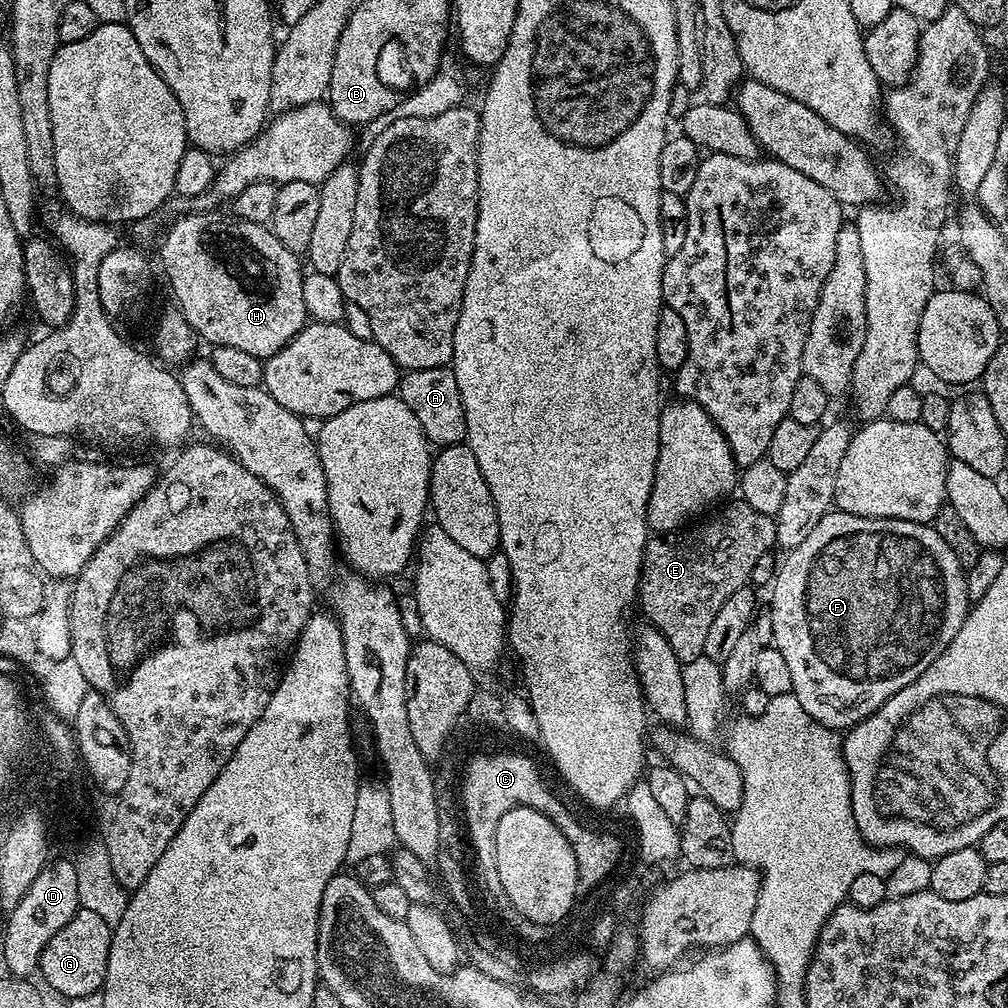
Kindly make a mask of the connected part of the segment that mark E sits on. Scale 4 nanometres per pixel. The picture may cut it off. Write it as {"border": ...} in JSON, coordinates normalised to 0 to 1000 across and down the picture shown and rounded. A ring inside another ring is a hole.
{"border":[[[741,502],[733,503],[734,504],[722,504],[711,514],[711,516],[702,516],[699,520],[691,519],[689,522],[683,522],[678,526],[672,526],[670,528],[644,531],[643,540],[639,544],[639,560],[635,563],[633,603],[636,603],[636,605],[639,606],[639,611],[643,614],[640,616],[642,616],[646,622],[652,623],[661,633],[661,637],[665,637],[665,645],[669,645],[669,649],[675,654],[676,660],[683,659],[686,655],[690,655],[693,651],[698,650],[700,629],[704,626],[704,621],[708,618],[708,613],[712,613],[712,605],[716,605],[716,597],[720,597],[720,593],[724,593],[724,589],[728,589],[728,585],[739,582],[739,580],[746,574],[746,566],[752,558],[752,554],[763,551],[763,549],[771,543],[769,515],[760,510],[752,510]]]}

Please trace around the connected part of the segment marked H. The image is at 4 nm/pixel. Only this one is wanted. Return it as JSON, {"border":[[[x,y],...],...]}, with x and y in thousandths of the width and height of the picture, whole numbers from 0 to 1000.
{"border":[[[183,212],[162,231],[159,242],[159,262],[163,265],[163,274],[167,277],[167,286],[175,297],[174,305],[185,315],[191,329],[199,338],[207,337],[207,342],[223,341],[233,343],[235,347],[244,347],[259,355],[270,353],[280,343],[284,343],[307,320],[308,311],[300,296],[300,280],[304,273],[300,258],[295,251],[284,248],[280,240],[270,230],[269,225],[253,222],[247,218],[234,216],[234,280],[228,278],[192,240],[192,224],[200,222],[198,212]]]}

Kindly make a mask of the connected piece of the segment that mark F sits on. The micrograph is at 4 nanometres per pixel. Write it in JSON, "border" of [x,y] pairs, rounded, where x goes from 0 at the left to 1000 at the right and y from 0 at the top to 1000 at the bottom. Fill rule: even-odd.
{"border":[[[824,506],[814,514],[812,522],[805,526],[800,536],[778,553],[780,554],[773,561],[769,576],[764,583],[768,641],[782,658],[786,678],[785,689],[790,690],[792,696],[796,696],[796,704],[800,704],[804,712],[826,724],[846,722],[848,718],[870,706],[883,691],[891,688],[891,685],[903,681],[903,677],[912,673],[931,653],[931,649],[935,649],[935,645],[942,641],[946,629],[950,629],[954,617],[962,606],[962,596],[956,576],[958,564],[950,558],[946,546],[942,546],[938,537],[929,529],[928,523],[921,520],[908,520],[902,516],[869,516],[866,512],[848,512],[842,508]]]}

